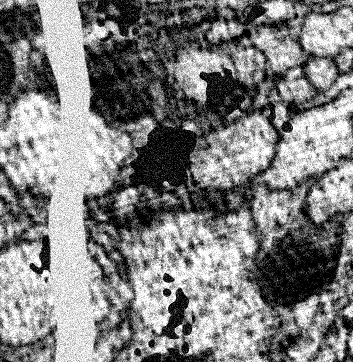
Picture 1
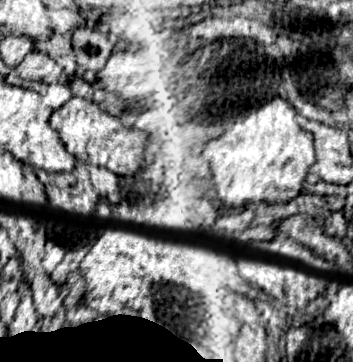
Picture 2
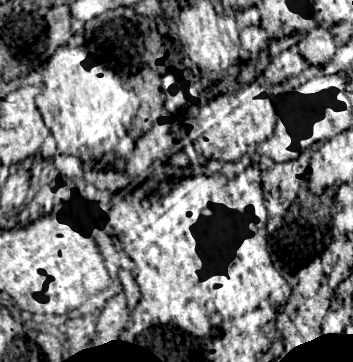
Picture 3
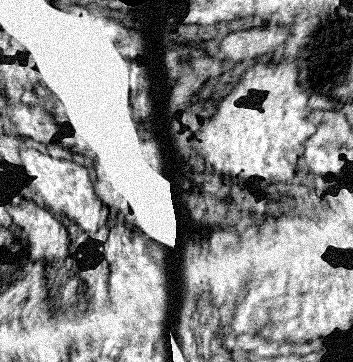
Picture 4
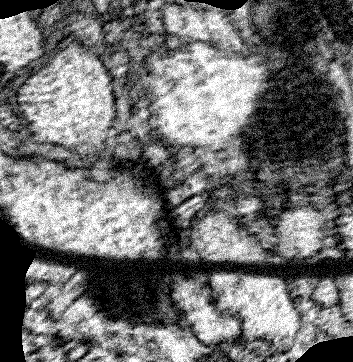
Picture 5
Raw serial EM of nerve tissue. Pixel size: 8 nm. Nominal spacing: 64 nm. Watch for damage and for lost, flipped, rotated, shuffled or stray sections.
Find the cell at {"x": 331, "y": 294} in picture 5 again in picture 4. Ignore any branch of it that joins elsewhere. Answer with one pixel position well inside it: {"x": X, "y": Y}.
{"x": 34, "y": 123}

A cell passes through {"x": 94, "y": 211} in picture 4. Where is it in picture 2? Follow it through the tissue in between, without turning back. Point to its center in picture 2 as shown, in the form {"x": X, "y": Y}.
{"x": 14, "y": 116}

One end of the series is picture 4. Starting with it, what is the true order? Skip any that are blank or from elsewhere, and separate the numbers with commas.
4, 3, 1, 2, 5

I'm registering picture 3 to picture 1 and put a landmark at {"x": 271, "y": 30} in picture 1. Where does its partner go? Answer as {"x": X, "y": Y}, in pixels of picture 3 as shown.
{"x": 279, "y": 3}

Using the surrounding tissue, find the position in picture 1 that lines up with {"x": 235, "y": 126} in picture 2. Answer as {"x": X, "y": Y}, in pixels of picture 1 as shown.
{"x": 106, "y": 128}

